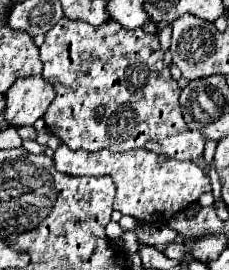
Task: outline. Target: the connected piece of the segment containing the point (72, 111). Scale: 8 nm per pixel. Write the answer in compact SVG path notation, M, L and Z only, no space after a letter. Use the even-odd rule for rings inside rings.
M64 17L46 33L46 41L40 47L40 59L44 63L42 77L54 83L56 89L56 99L44 115L46 127L70 149L130 151L142 147L154 153L166 153L174 159L192 159L198 163L204 153L206 137L202 131L188 129L178 103L180 87L170 77L170 69L164 65L162 57L164 51L160 49L156 33L126 29L112 19L106 21L106 25L92 27Z

